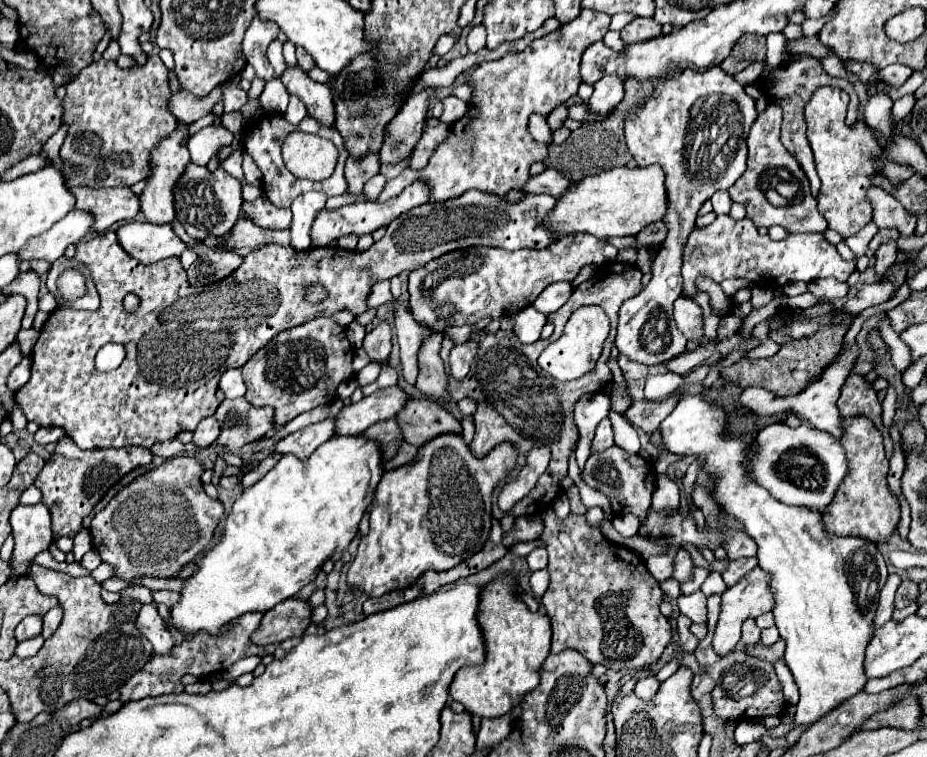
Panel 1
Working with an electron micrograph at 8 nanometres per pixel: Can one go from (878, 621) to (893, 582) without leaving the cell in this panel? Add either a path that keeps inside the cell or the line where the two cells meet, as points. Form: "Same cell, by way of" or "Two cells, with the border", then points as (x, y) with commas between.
Same cell, by way of (886, 602)

